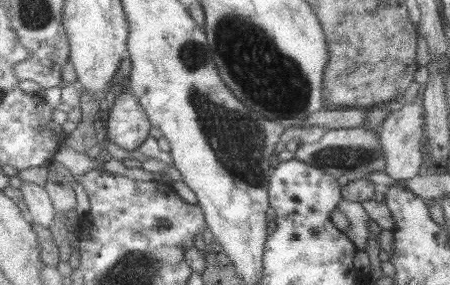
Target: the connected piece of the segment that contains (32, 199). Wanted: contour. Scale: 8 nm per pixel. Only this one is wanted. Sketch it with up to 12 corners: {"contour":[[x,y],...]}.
{"contour":[[20,182],[28,216],[51,228],[58,216],[53,198],[32,182]]}

